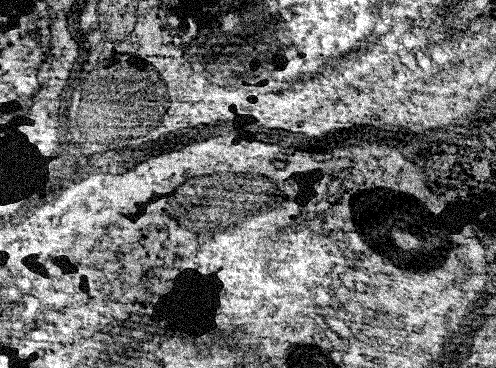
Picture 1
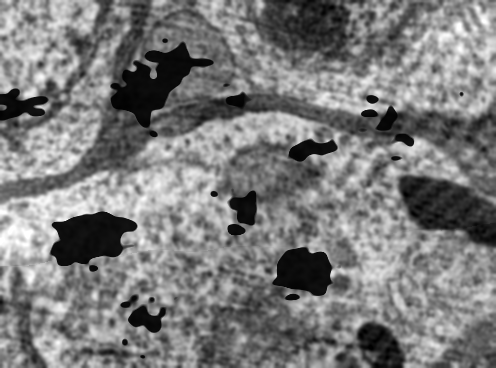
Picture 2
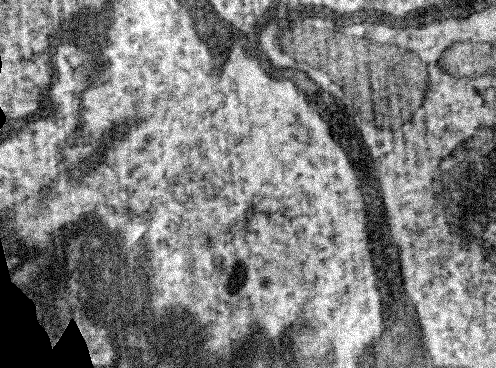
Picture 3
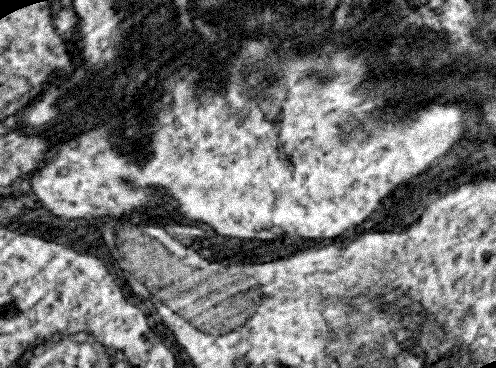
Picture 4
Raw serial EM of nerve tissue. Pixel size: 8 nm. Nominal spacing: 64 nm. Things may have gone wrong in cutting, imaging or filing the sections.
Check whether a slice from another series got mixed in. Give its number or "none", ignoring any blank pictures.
none

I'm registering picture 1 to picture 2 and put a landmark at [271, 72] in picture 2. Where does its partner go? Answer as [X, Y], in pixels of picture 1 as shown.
[208, 95]

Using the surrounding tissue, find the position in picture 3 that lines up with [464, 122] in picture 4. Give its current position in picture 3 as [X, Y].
[362, 331]

